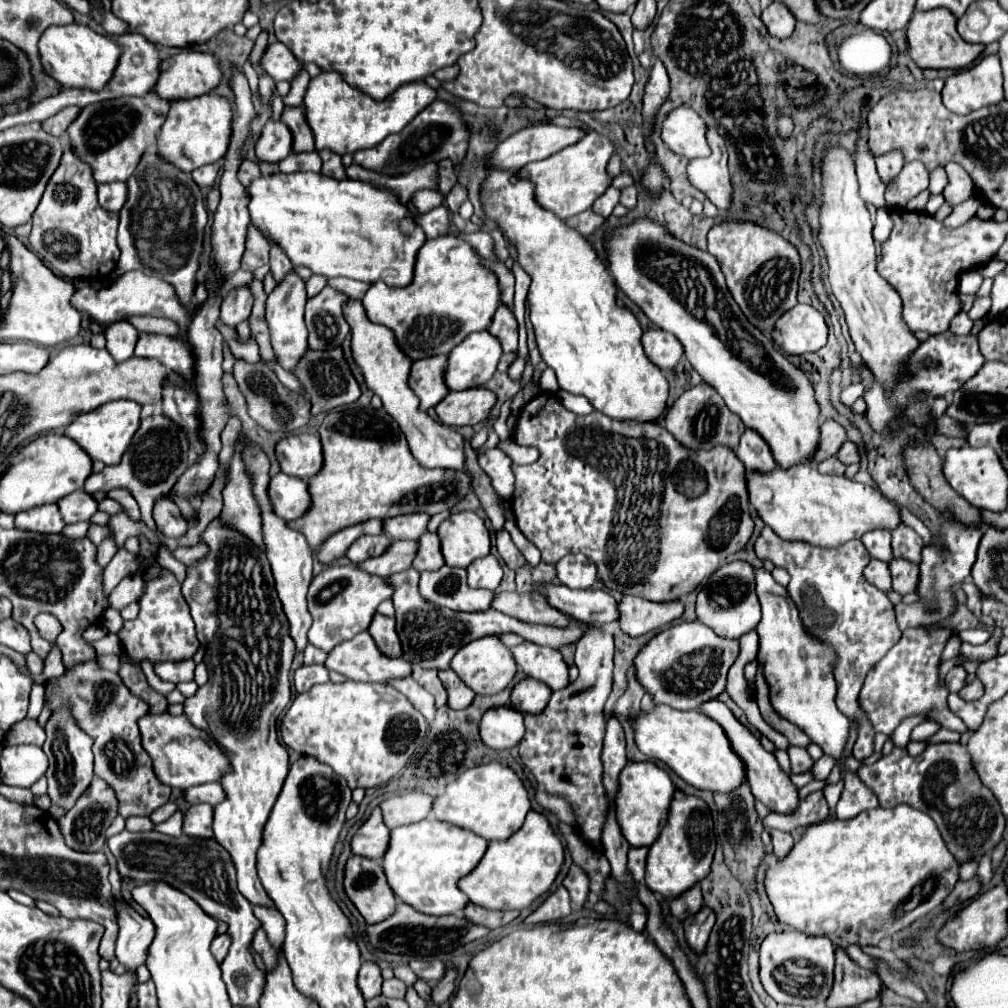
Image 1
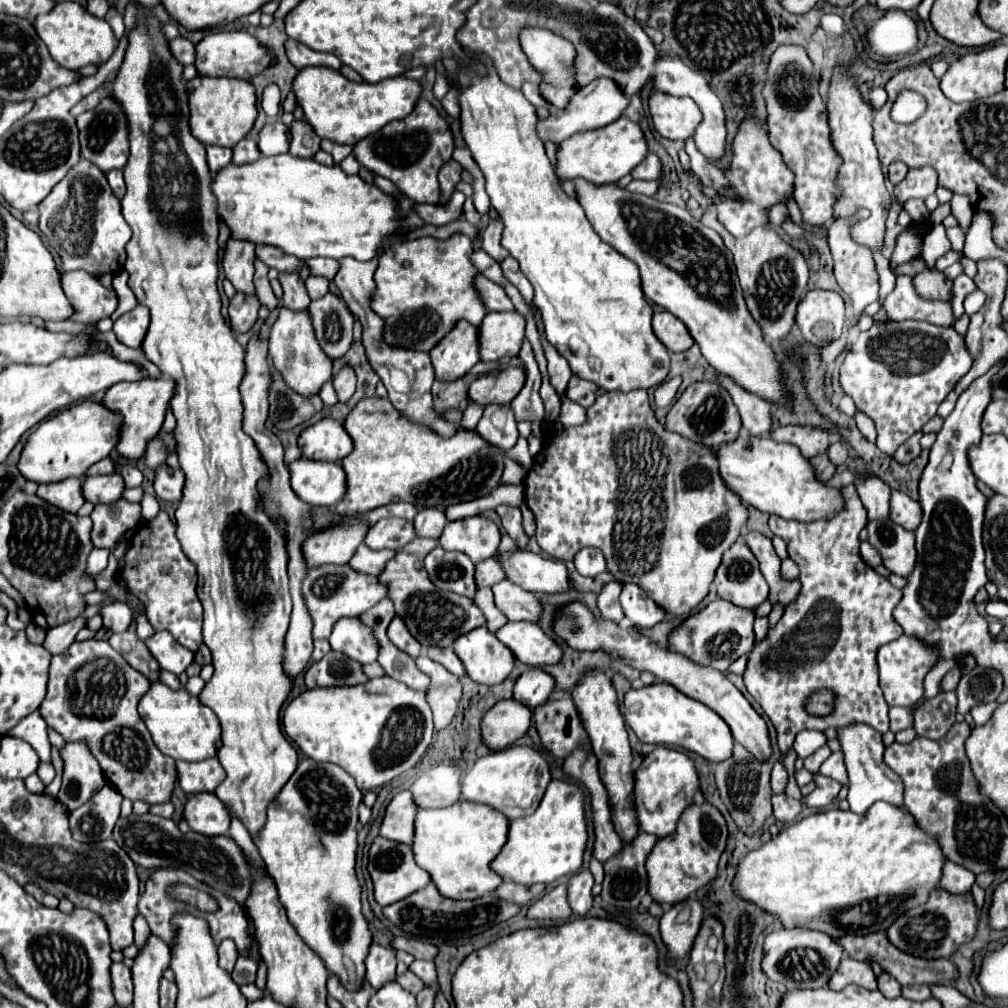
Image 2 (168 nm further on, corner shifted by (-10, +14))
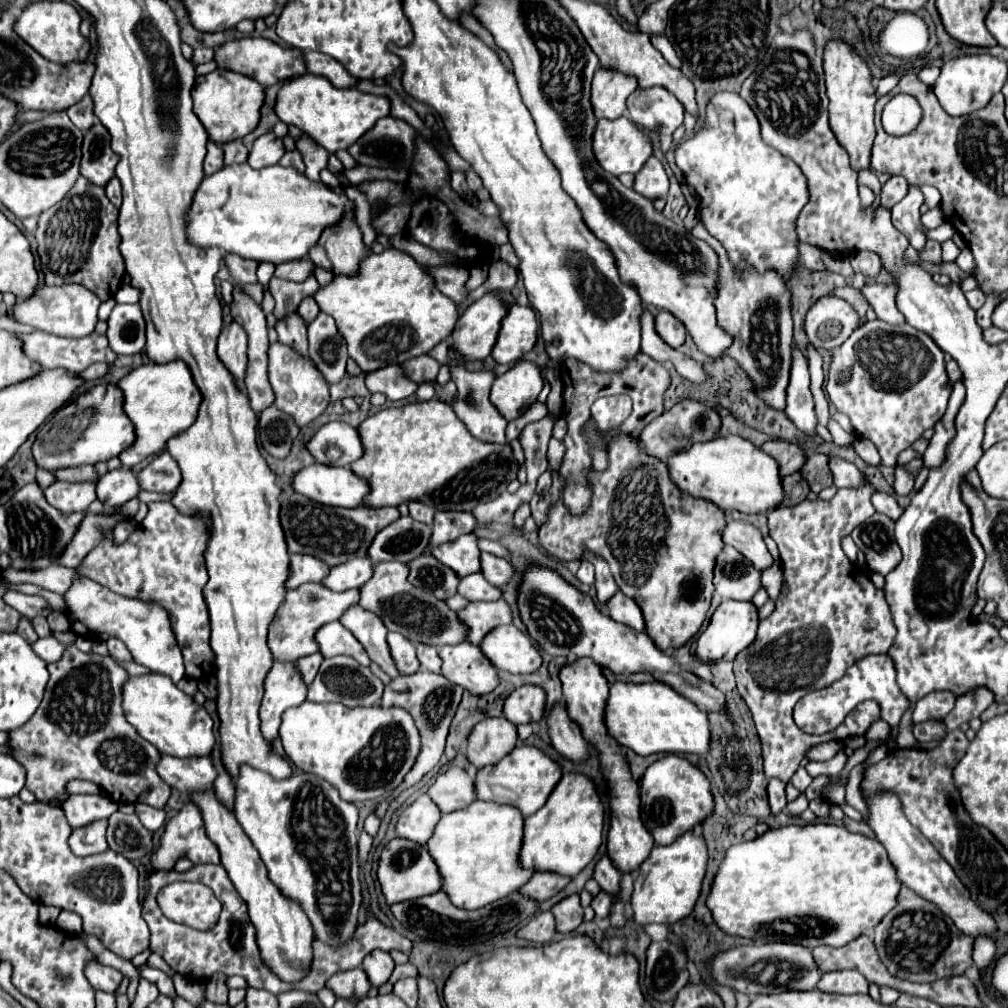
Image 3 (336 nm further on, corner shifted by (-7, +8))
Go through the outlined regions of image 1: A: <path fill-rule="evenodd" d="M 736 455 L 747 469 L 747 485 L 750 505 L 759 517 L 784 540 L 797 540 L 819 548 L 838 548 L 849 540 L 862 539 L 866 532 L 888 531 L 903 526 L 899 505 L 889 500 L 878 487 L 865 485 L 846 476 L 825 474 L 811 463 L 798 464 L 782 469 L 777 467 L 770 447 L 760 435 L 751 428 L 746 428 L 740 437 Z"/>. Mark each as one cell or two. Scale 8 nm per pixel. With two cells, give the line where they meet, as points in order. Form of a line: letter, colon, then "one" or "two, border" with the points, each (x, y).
A: two, border (776, 466), (768, 473), (760, 471), (748, 472)

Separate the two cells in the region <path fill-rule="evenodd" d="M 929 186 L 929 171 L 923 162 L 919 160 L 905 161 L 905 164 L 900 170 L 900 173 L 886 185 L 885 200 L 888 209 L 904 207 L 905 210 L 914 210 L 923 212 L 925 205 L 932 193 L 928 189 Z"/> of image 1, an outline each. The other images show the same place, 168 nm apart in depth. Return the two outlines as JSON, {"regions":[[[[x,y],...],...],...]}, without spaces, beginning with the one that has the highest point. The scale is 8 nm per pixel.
{"regions":[[[[919,160],[905,161],[900,173],[886,185],[888,209],[904,207],[907,202],[929,186],[929,171]]],[[[928,188],[914,196],[914,198],[910,199],[907,202],[907,205],[904,206],[905,210],[914,210],[916,212],[923,212],[925,205],[927,204],[928,200],[932,193]]]]}

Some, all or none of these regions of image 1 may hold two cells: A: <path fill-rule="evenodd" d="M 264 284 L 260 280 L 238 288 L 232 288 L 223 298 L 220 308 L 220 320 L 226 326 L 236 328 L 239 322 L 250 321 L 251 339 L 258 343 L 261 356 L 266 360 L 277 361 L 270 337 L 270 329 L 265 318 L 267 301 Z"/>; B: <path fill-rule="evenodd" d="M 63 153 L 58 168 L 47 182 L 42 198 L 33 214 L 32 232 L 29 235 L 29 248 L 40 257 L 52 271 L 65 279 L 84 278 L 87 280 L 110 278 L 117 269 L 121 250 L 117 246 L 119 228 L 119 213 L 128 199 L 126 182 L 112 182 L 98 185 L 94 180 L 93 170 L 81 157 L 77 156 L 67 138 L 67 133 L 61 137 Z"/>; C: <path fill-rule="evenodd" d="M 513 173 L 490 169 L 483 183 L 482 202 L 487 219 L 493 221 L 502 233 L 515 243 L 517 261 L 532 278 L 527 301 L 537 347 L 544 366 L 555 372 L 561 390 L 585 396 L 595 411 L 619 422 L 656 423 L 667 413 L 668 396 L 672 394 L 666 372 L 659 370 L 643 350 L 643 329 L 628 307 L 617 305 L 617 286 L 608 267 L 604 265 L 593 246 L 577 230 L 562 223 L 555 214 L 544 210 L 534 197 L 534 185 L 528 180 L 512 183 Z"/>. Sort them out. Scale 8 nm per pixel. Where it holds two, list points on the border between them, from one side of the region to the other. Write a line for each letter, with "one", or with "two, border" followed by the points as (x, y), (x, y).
A: two, border (246, 286), (253, 295), (253, 304), (249, 317)
B: two, border (98, 185), (96, 189), (98, 202), (109, 211), (118, 213)
C: one

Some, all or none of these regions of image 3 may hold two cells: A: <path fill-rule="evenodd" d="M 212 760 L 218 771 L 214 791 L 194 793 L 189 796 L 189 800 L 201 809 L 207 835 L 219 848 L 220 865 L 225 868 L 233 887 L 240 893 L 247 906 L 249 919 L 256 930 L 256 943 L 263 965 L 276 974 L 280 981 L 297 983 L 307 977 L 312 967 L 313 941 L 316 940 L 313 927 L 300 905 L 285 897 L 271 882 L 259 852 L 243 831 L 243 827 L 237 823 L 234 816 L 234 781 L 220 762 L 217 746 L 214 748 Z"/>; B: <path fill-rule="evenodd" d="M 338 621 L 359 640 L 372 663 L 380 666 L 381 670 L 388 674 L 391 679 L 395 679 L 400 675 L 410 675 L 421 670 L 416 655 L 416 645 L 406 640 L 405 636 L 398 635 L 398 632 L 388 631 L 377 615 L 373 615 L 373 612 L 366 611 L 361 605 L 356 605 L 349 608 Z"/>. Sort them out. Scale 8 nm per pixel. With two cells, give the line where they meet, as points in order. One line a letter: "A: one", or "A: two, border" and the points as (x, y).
A: two, border (214, 791), (215, 796), (228, 809), (233, 811)
B: two, border (388, 631), (385, 639), (390, 656), (400, 674)

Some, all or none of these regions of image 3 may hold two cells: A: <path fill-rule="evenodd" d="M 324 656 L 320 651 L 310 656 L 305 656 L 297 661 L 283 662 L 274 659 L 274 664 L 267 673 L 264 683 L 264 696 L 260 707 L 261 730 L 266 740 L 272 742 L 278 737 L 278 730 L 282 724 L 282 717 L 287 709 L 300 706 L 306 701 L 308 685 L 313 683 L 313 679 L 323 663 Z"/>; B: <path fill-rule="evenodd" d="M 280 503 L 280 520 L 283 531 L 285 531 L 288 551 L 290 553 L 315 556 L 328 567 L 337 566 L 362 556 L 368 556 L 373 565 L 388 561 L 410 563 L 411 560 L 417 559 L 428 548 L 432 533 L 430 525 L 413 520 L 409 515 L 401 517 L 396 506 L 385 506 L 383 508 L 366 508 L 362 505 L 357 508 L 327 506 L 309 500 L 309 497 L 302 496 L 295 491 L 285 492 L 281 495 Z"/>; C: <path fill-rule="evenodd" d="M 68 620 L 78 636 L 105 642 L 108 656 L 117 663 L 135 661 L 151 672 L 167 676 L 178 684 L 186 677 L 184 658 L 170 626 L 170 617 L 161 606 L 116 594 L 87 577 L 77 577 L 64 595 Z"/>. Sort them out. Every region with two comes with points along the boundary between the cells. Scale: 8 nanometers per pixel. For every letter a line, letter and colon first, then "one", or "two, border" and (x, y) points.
A: two, border (297, 661), (297, 669), (301, 673), (302, 680), (307, 685)
B: two, border (400, 518), (385, 525), (374, 536), (366, 549), (368, 555)
C: two, border (106, 643), (111, 638), (118, 639), (126, 647), (132, 660)

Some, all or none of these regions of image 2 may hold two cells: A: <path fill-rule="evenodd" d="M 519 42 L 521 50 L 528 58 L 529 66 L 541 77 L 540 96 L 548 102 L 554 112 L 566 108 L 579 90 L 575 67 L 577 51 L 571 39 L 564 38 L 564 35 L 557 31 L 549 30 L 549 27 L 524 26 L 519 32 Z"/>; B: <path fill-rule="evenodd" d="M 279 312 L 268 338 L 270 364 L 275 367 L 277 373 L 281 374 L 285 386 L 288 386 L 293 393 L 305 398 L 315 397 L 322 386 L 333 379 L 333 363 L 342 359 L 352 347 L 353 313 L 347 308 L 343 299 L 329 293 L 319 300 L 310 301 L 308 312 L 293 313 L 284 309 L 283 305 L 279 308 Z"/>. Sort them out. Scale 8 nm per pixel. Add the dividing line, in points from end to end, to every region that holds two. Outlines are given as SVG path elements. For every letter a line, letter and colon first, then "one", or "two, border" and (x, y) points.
A: one
B: two, border (309, 312), (315, 339), (319, 347), (333, 362)

